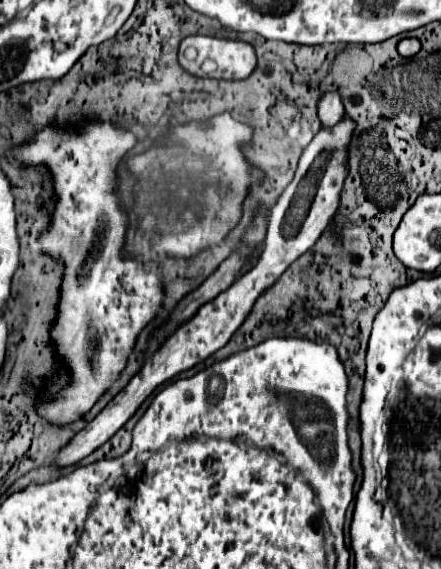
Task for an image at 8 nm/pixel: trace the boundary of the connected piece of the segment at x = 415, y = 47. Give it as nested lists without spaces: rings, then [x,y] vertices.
[[[402,39],[400,43],[398,43],[398,53],[402,55],[402,57],[412,57],[412,55],[416,55],[420,51],[420,41],[418,39]]]

